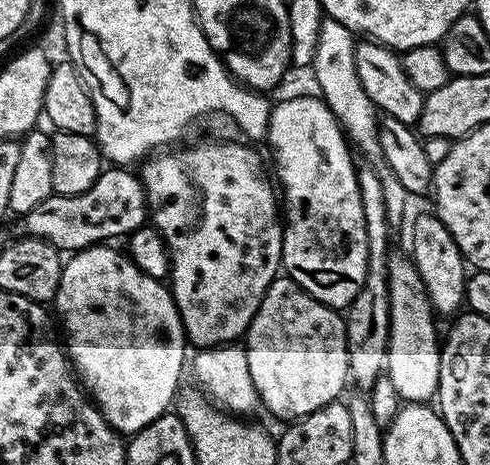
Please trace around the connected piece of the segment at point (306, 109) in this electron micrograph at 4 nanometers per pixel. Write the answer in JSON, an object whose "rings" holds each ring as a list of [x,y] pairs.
{"rings":[[[306,97],[276,101],[272,105],[265,142],[271,145],[271,154],[275,157],[275,170],[279,173],[280,182],[278,185],[285,203],[282,269],[286,277],[294,280],[304,292],[312,294],[321,304],[332,308],[350,306],[367,279],[367,233],[357,165],[351,159],[353,150],[347,135],[322,97]]]}

